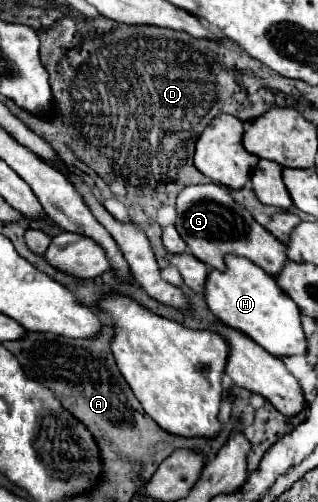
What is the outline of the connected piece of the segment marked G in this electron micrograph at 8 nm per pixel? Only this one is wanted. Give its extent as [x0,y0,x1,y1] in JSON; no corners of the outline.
[176,184,288,276]

